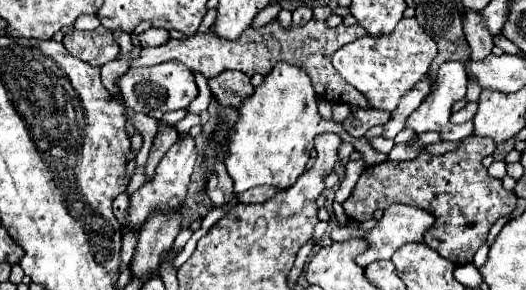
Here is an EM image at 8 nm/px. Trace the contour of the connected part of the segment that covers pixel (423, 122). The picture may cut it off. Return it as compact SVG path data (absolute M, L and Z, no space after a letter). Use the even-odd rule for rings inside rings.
M446 61L440 65L438 69L438 77L434 81L434 89L428 93L428 97L422 101L422 105L406 119L406 125L408 129L416 131L416 133L424 133L424 131L438 131L442 135L442 141L460 141L464 137L468 137L470 133L474 133L474 125L472 121L470 123L462 123L462 125L452 125L448 119L450 119L450 107L464 99L466 95L466 83L468 83L468 77L466 77L466 71L464 71L464 63L458 63L458 61Z

